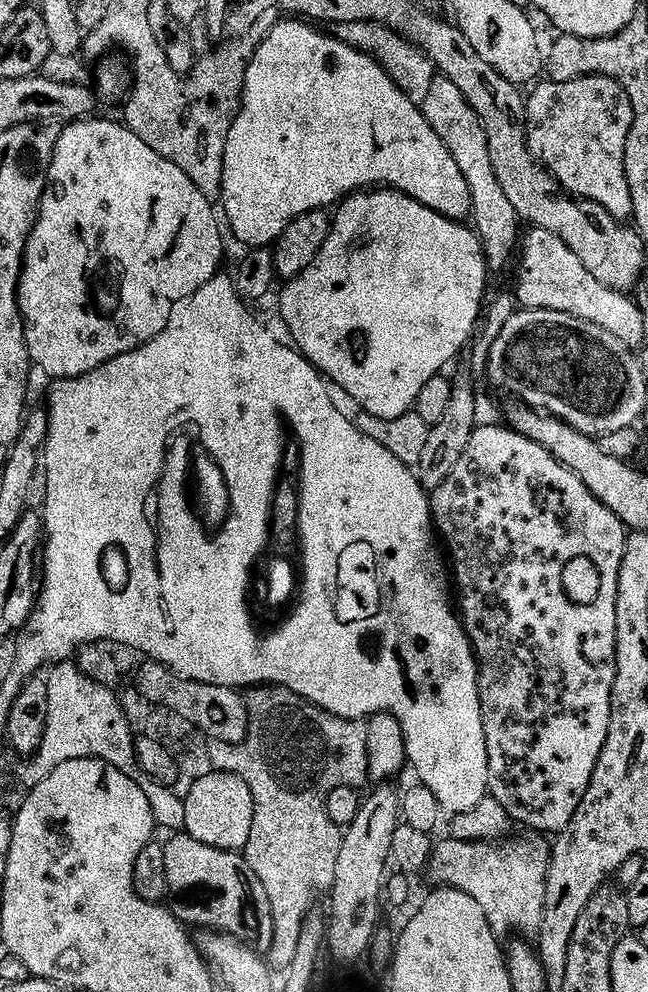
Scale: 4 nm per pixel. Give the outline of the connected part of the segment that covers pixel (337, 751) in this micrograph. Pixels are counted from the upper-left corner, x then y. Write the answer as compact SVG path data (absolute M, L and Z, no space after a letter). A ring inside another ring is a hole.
M256 686L247 693L246 703L248 705L248 733L241 744L227 744L226 742L215 742L209 750L210 759L213 762L215 771L229 772L232 775L238 775L249 784L250 790L253 792L253 806L255 808L255 816L253 818L253 828L250 830L249 842L244 848L242 855L248 861L250 870L254 870L254 874L258 874L258 878L262 882L262 890L266 890L266 898L270 902L270 914L272 915L272 939L267 959L270 961L271 967L280 971L280 974L286 974L290 970L290 966L294 966L294 954L298 954L298 938L300 937L300 928L304 924L304 919L313 911L312 903L316 900L319 892L327 893L334 882L335 866L338 861L339 848L342 846L343 835L342 829L333 822L330 814L326 811L326 802L328 796L335 788L355 788L363 789L364 783L369 783L368 774L368 755L366 754L366 734L367 727L359 720L347 720L346 718L338 718L334 714L330 714L326 710L322 710L318 706L314 706L306 698L302 698L298 694L294 694L289 688L281 688L279 686Z

